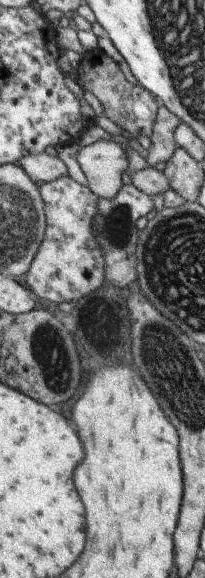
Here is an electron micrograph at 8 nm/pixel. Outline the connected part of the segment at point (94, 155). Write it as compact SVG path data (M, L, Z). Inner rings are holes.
M102 138L77 154L77 162L87 177L89 187L100 198L114 200L124 188L122 174L128 168L125 143L125 140Z

